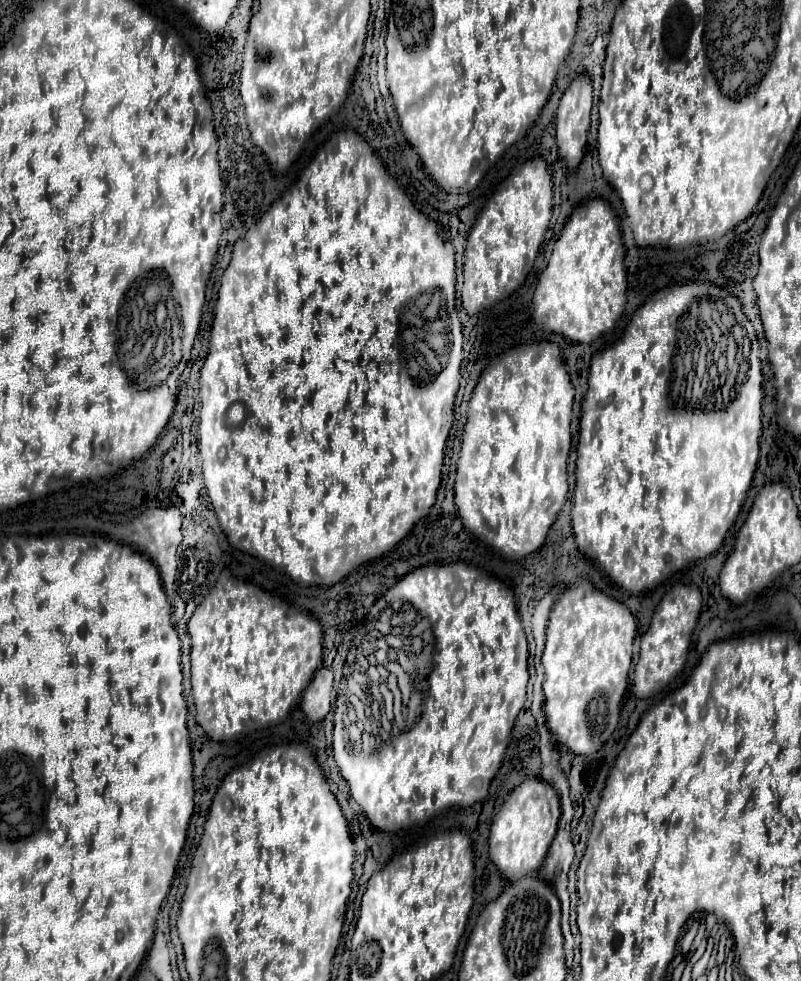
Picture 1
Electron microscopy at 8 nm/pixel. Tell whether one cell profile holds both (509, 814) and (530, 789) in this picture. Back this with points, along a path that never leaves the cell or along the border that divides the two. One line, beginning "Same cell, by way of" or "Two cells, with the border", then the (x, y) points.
Same cell, by way of (521, 802)

